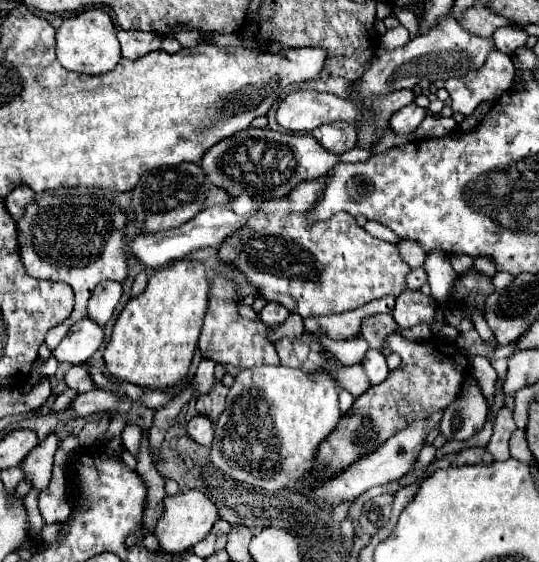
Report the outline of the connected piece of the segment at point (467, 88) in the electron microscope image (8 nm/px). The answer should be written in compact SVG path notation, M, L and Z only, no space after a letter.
M491 53L487 65L477 69L475 73L467 73L467 77L447 79L445 89L451 97L451 107L457 113L471 115L479 103L499 99L513 83L515 67L511 57L505 53Z

